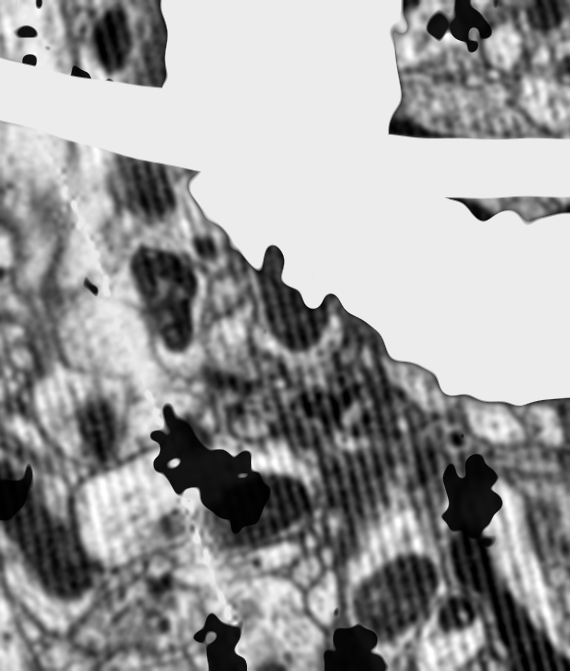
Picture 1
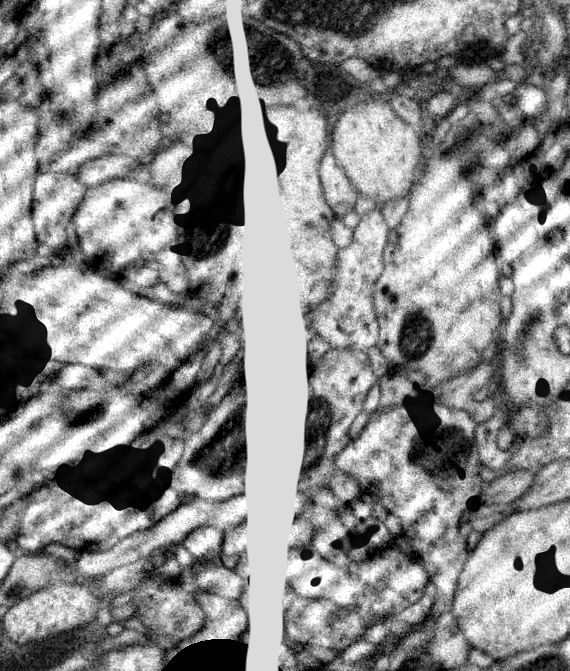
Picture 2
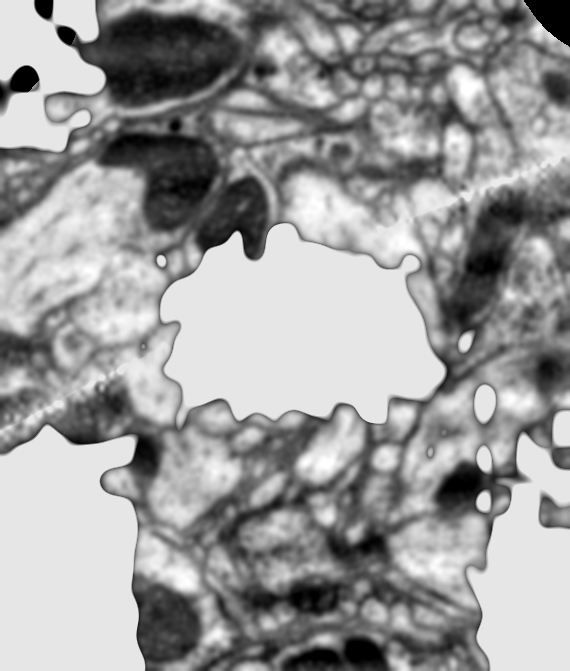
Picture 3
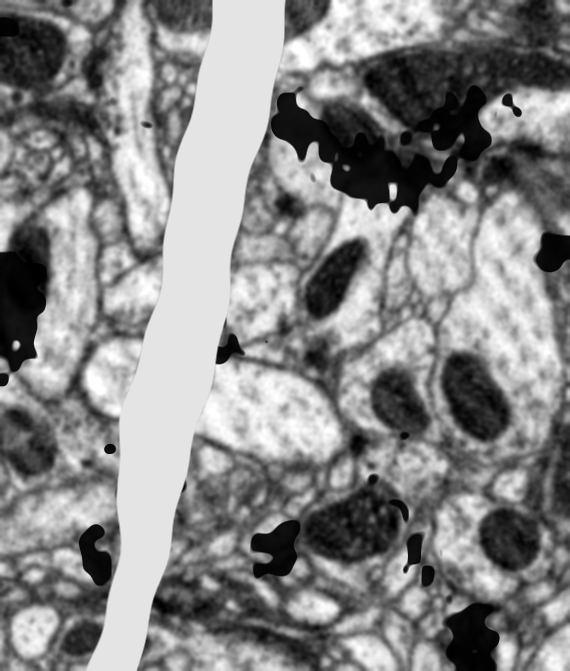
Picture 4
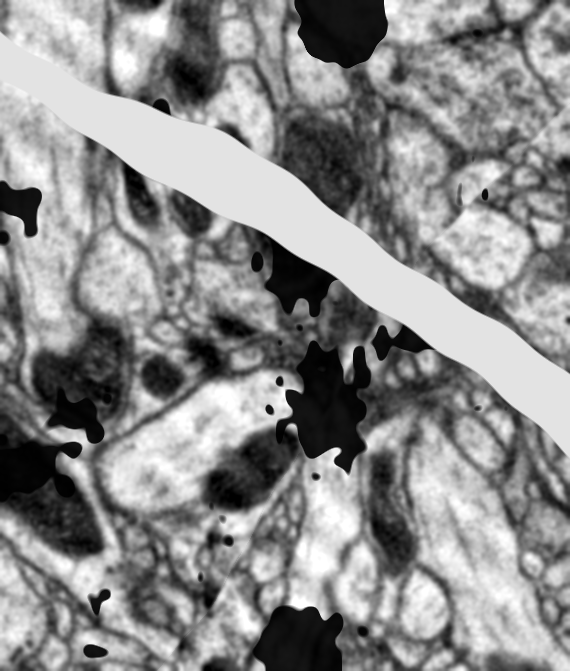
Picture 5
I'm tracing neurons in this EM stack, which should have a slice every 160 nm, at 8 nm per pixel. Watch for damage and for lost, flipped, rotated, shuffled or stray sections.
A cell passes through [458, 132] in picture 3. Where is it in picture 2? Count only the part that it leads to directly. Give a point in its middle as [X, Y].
[206, 543]

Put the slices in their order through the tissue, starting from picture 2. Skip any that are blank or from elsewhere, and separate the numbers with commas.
2, 4, 3, 5, 1

